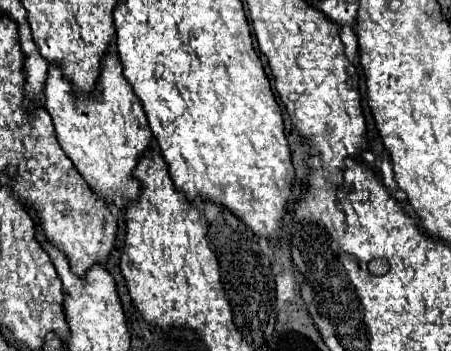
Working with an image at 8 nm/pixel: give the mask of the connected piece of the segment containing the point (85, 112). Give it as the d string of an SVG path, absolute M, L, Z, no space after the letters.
M108 50L96 90L80 100L72 96L70 84L62 78L62 72L50 66L46 78L44 106L54 120L56 136L62 150L70 156L78 172L98 192L98 196L112 202L122 200L124 204L136 202L142 186L134 178L134 168L142 154L152 150L154 136L142 110L140 98L122 76L122 66L118 62L116 50Z

